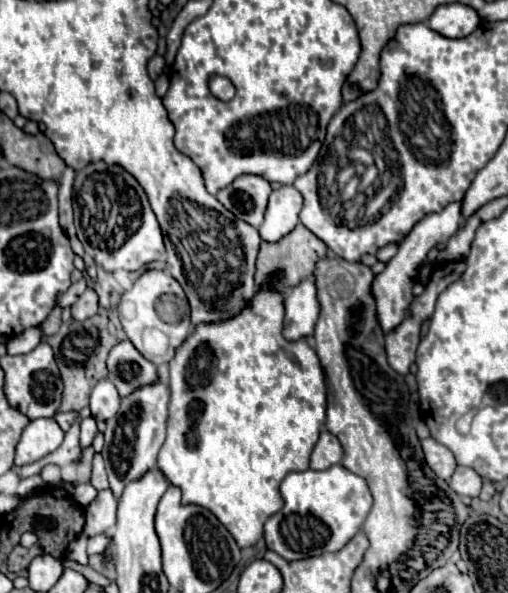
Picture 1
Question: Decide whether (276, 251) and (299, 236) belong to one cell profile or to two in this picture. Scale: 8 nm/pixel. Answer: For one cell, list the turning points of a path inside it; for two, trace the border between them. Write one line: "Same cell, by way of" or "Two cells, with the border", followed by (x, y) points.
Same cell, by way of (286, 243)

